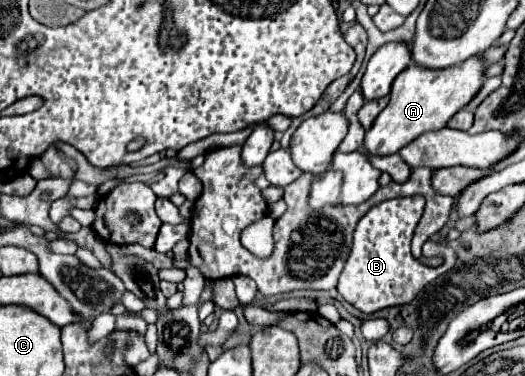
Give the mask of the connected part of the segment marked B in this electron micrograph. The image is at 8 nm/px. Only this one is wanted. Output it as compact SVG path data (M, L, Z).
M421 195L389 199L371 207L359 219L353 233L353 247L341 271L337 291L347 303L351 303L361 313L371 315L385 307L407 305L417 297L417 293L425 285L429 285L439 275L455 267L457 261L455 251L447 243L439 243L439 241L427 241L422 247L422 254L425 258L441 255L445 259L441 267L435 269L425 267L423 263L417 263L417 259L413 259L409 245L411 245L413 231L423 215L423 207L425 207L425 199L421 199Z

